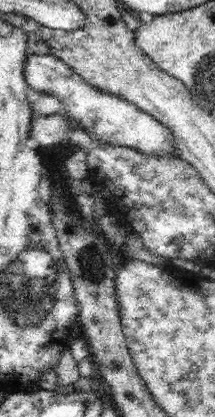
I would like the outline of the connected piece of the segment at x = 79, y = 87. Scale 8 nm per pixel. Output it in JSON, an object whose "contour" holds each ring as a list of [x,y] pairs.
{"contour":[[[33,54],[28,57],[26,79],[31,90],[58,98],[65,116],[80,122],[92,136],[157,159],[182,159],[177,150],[175,135],[167,126],[152,114],[129,102],[128,98],[93,86],[80,74],[75,73],[64,60],[53,55]]]}

